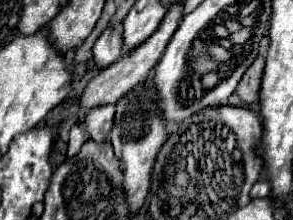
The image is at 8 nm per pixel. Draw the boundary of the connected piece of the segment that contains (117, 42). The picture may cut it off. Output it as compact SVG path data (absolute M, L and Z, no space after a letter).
M122 24L108 26L96 40L92 52L94 52L94 62L100 68L106 68L108 64L116 62L122 56Z

